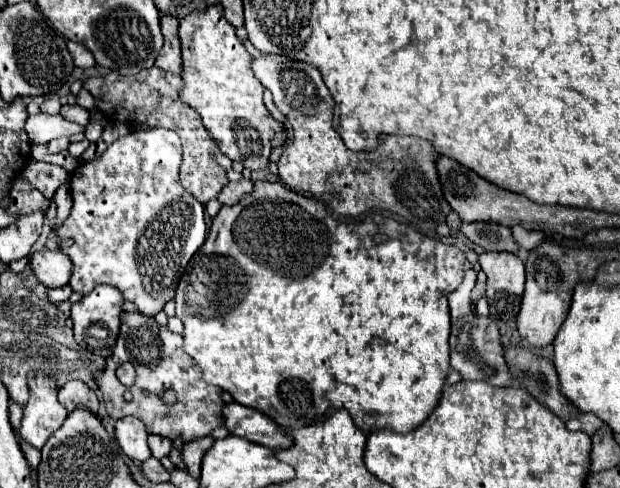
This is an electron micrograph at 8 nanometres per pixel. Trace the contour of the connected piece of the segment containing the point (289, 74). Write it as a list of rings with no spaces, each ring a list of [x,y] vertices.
[[[266,54],[254,60],[252,70],[262,86],[272,92],[276,108],[294,130],[294,142],[284,148],[278,162],[278,176],[284,186],[322,198],[337,217],[355,218],[372,208],[390,210],[422,234],[432,234],[446,220],[450,206],[434,170],[438,154],[428,140],[386,136],[374,152],[352,152],[332,126],[332,96],[314,66]]]

